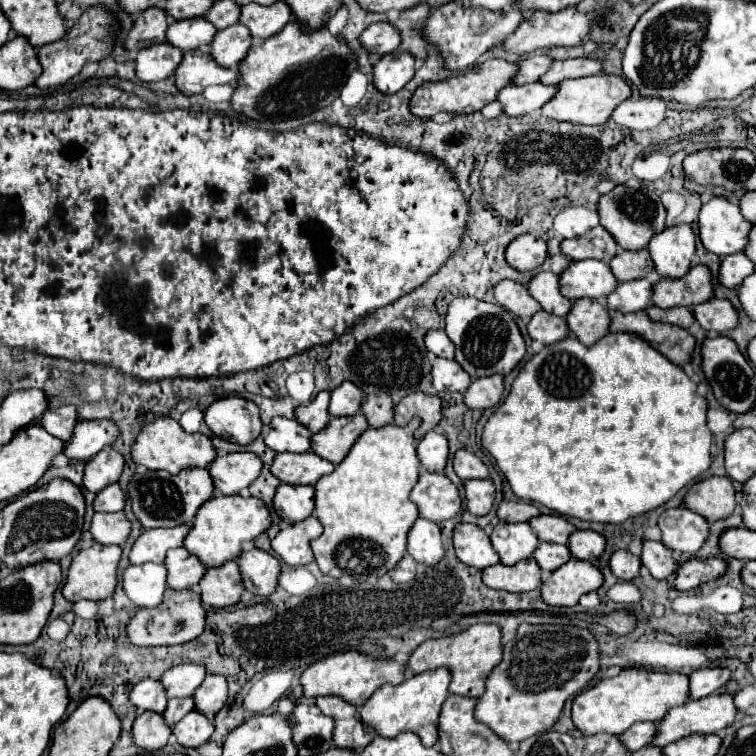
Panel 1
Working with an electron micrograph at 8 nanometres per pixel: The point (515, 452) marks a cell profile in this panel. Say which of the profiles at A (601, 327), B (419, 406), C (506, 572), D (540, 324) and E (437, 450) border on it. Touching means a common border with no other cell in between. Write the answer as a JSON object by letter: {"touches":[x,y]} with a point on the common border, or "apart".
{"A":{"touches":[583,343]},"B":"apart","C":"apart","D":{"touches":[557,341]},"E":"apart"}

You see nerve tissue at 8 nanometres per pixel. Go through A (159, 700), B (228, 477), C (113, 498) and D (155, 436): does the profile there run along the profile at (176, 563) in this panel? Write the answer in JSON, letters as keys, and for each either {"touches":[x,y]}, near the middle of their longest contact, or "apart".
{"A":"apart","B":"apart","C":"apart","D":"apart"}

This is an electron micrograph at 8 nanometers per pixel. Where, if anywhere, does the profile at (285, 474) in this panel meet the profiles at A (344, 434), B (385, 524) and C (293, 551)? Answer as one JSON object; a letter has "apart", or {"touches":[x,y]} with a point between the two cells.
{"A":{"touches":[322,458]},"B":{"touches":[324,476]},"C":"apart"}

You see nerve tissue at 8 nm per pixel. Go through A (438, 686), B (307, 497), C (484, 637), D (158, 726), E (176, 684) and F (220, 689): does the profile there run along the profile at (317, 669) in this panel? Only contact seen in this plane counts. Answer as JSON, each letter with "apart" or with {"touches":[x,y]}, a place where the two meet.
{"A":{"touches":[382,686]},"B":"apart","C":{"touches":[404,669]},"D":"apart","E":"apart","F":"apart"}

